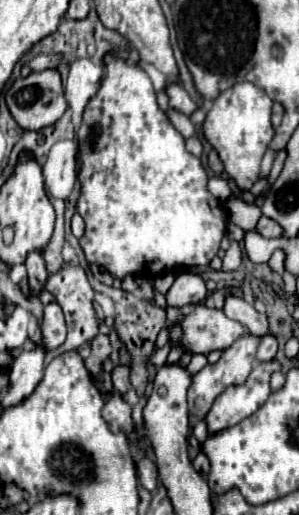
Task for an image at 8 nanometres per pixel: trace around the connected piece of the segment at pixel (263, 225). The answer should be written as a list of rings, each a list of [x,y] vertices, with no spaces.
[[[262,215],[260,221],[256,223],[256,233],[260,233],[262,237],[280,237],[282,229],[280,229],[280,225],[276,221]]]

